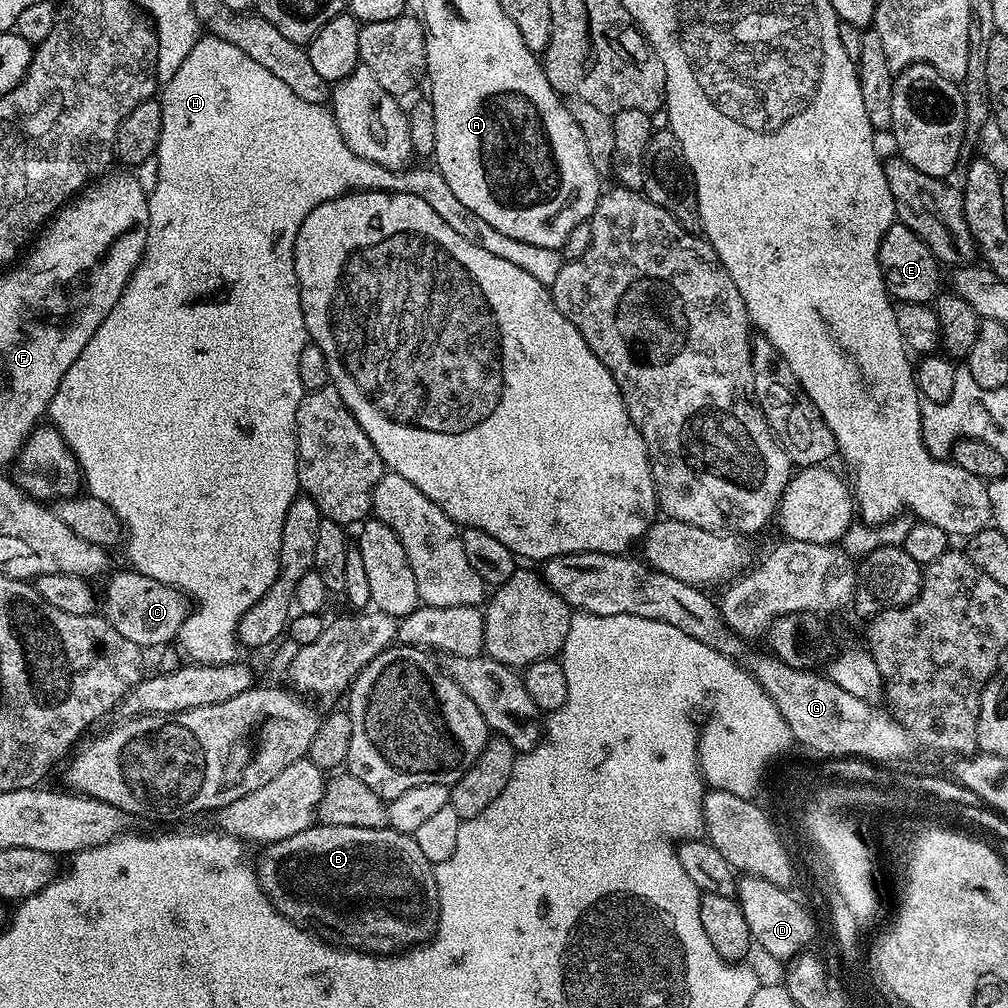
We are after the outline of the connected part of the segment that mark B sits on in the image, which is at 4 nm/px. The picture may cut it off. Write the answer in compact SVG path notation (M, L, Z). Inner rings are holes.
M317 823L315 826L302 830L302 834L294 834L290 838L285 840L279 840L276 844L269 844L263 849L264 852L260 856L260 861L255 861L254 867L256 870L256 877L260 880L260 888L268 895L268 901L271 902L277 910L283 914L286 918L290 918L290 922L300 925L301 928L307 928L311 930L315 935L339 946L342 948L352 948L356 952L374 952L377 954L392 954L397 951L401 946L416 946L421 942L427 942L432 939L435 930L436 922L438 919L438 901L436 898L436 873L434 871L434 865L426 858L426 854L422 854L421 848L418 846L415 835L407 832L399 832L396 828L391 826L385 826L382 828L369 828L365 830L362 826L334 826L333 824L321 824Z

